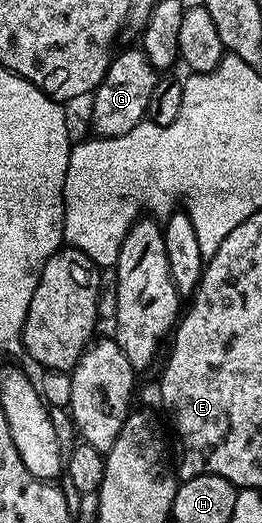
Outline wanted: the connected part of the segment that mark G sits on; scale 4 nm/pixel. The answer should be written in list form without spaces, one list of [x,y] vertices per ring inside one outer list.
[[[139,48],[114,53],[103,80],[91,95],[93,107],[89,110],[89,122],[93,125],[92,133],[98,138],[119,137],[140,124],[146,117],[148,100],[158,79],[158,71],[153,69]]]

